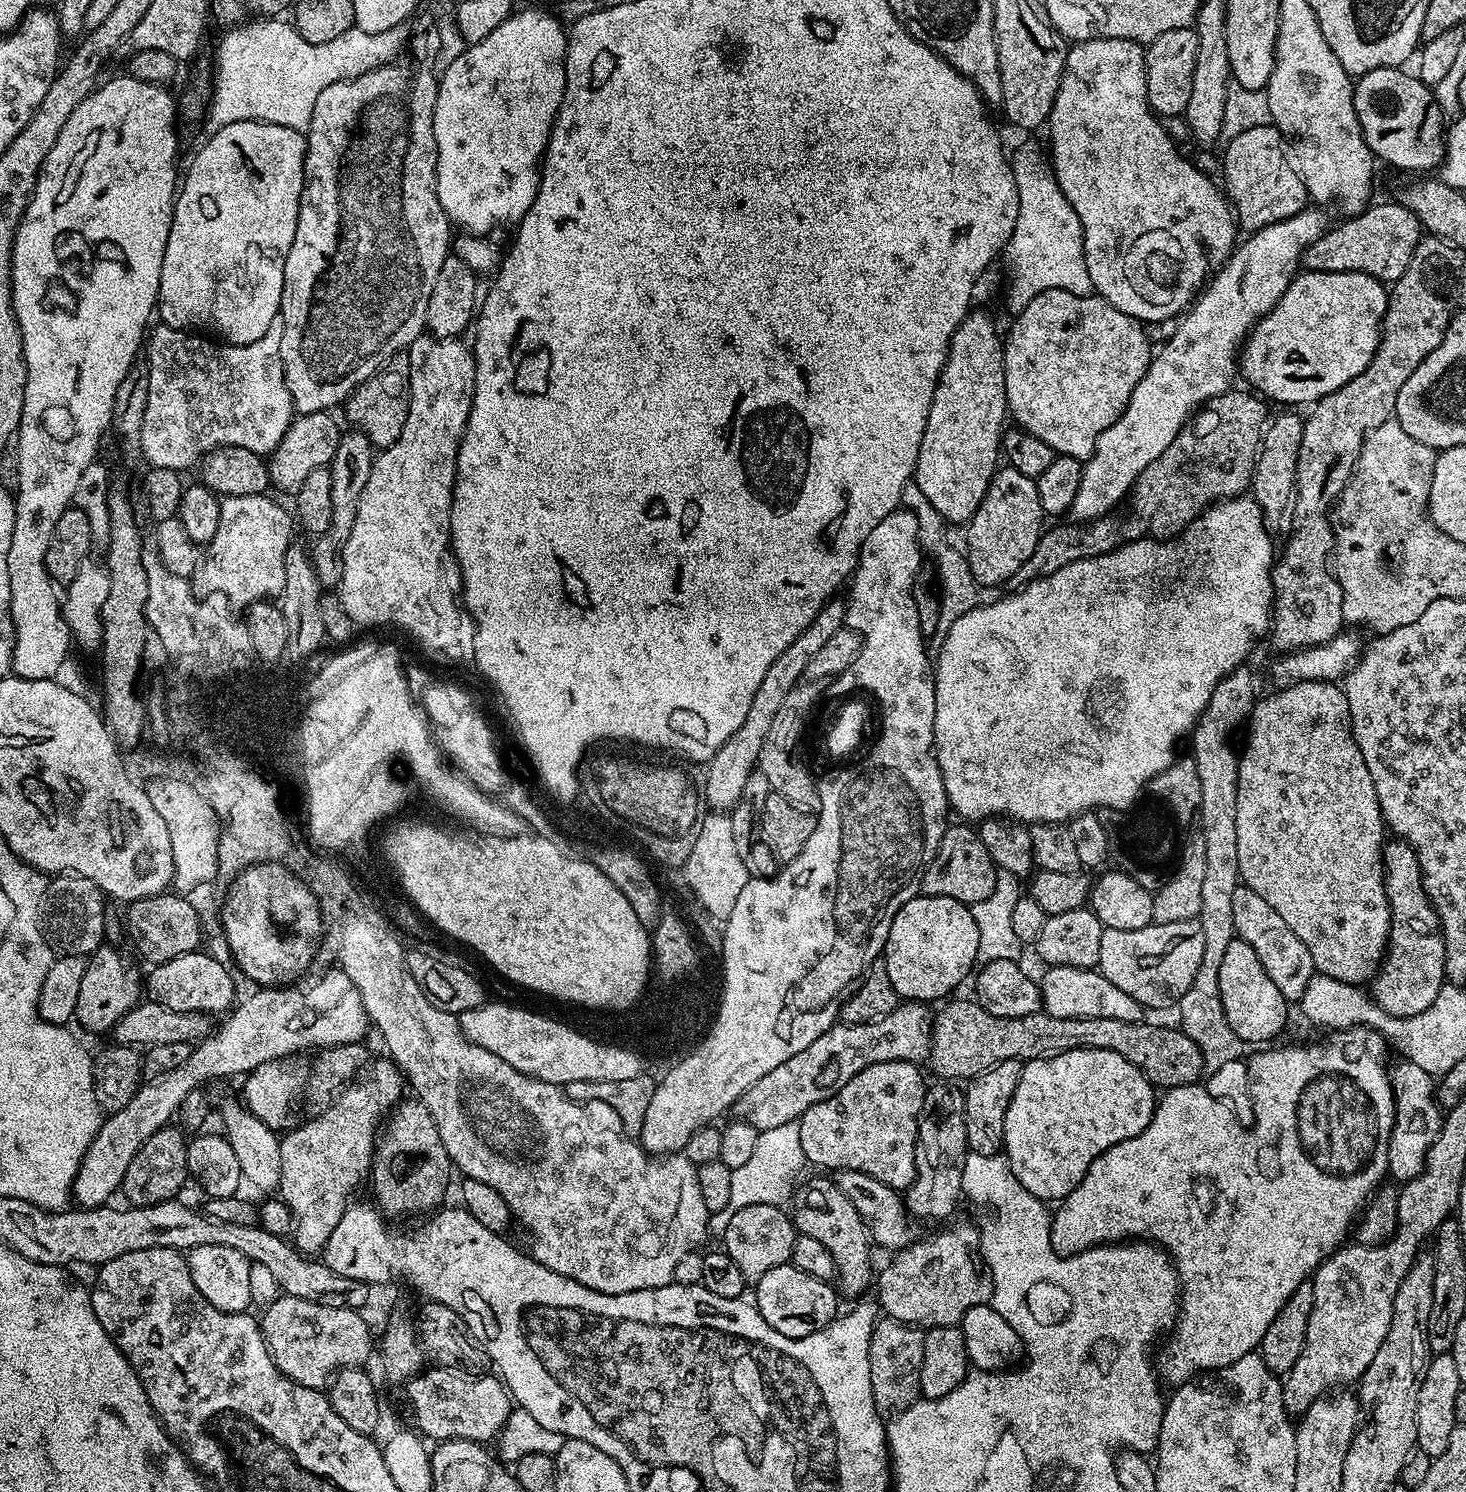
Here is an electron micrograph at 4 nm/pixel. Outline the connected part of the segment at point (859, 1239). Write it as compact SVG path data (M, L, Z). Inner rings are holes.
M816 1175L820 1176L806 1181L801 1188L797 1187L792 1193L790 1208L794 1213L796 1231L801 1236L815 1238L817 1242L822 1242L822 1246L826 1246L826 1250L830 1250L830 1258L834 1258L836 1263L838 1288L843 1295L845 1292L848 1296L856 1296L855 1298L863 1297L867 1293L864 1291L867 1288L869 1291L874 1284L874 1241L868 1233L868 1224L858 1214L858 1210L854 1210L854 1202L850 1202L846 1194L842 1194L835 1179L828 1177L827 1180L824 1177L827 1175Z

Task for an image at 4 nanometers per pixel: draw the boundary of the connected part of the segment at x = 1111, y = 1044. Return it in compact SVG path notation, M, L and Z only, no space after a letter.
M952 998L943 1005L944 1009L935 1013L932 1022L932 1054L930 1065L937 1072L937 1077L948 1082L967 1082L972 1077L990 1070L998 1062L1019 1060L1027 1062L1038 1060L1042 1056L1056 1056L1059 1052L1069 1052L1079 1048L1097 1048L1098 1050L1114 1050L1114 1054L1122 1054L1153 1086L1161 1089L1177 1088L1187 1084L1195 1084L1201 1078L1200 1071L1206 1065L1198 1046L1190 1042L1190 1038L1181 1032L1179 1027L1167 1028L1164 1024L1148 1024L1149 1022L1118 1022L1118 1018L1054 1018L1041 1010L1034 1014L1026 1014L1026 1018L998 1018L977 1004L975 999L956 1000Z

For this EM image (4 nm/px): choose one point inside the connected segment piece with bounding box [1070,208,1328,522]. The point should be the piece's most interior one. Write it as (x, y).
(1198, 362)

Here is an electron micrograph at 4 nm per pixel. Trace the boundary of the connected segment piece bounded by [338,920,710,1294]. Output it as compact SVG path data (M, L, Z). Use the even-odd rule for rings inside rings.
M348 920L344 924L344 936L348 940L344 940L340 944L340 962L338 962L339 967L344 970L345 974L349 976L350 981L353 982L353 985L357 988L358 992L360 992L365 1010L368 1013L369 1021L371 1021L371 1023L374 1025L374 1028L376 1026L377 1030L380 1031L380 1036L382 1039L384 1039L385 1046L388 1047L387 1055L393 1061L395 1061L397 1065L399 1065L401 1071L406 1077L407 1083L410 1085L411 1091L413 1088L413 1090L416 1091L413 1093L415 1093L421 1102L423 1102L430 1110L430 1114L438 1126L438 1134L442 1134L442 1146L446 1146L446 1154L452 1160L453 1165L455 1165L459 1171L461 1168L461 1170L464 1171L462 1173L465 1177L470 1179L477 1179L478 1182L484 1182L487 1184L487 1186L492 1186L494 1190L498 1190L502 1198L504 1198L509 1204L511 1215L515 1217L517 1221L520 1219L521 1226L524 1227L530 1235L532 1235L532 1248L530 1247L531 1256L533 1256L533 1258L536 1259L542 1266L546 1266L550 1270L554 1270L558 1274L562 1274L566 1278L570 1278L574 1282L578 1282L590 1290L598 1290L602 1294L626 1294L627 1292L633 1292L634 1290L661 1288L662 1286L673 1283L674 1266L678 1266L678 1258L682 1258L682 1254L686 1254L687 1252L697 1251L697 1249L701 1247L699 1244L702 1243L703 1240L707 1238L707 1236L710 1236L710 1213L706 1208L706 1203L703 1201L702 1190L699 1186L699 1180L696 1177L697 1165L691 1164L690 1161L683 1156L683 1154L669 1154L663 1158L653 1158L651 1155L649 1155L648 1152L645 1151L643 1144L637 1142L631 1136L625 1136L619 1127L613 1126L613 1128L611 1128L610 1125L603 1124L603 1122L600 1121L599 1114L596 1112L591 1112L591 1110L588 1109L591 1107L585 1106L583 1103L581 1103L581 1101L570 1099L567 1091L565 1091L561 1085L551 1084L550 1082L542 1082L541 1080L535 1080L533 1076L522 1074L518 1070L514 1070L514 1067L510 1066L509 1063L504 1062L502 1058L498 1058L497 1055L492 1054L488 1050L484 1050L482 1046L475 1045L473 1041L467 1040L460 1028L457 1017L453 1015L453 1013L447 1012L446 1010L435 1008L435 1006L432 1005L428 1000L428 995L426 995L422 990L422 986L418 986L418 982L410 974L410 970L408 969L406 948L403 948L403 946L400 945L401 937L397 935L397 933L393 931L393 929L389 927L388 924L387 926L384 924L379 924L379 922L376 920ZM608 1180L628 1180L628 1189L626 1189L625 1192L615 1192L614 1189L608 1188Z

